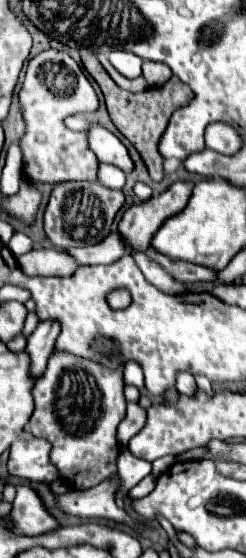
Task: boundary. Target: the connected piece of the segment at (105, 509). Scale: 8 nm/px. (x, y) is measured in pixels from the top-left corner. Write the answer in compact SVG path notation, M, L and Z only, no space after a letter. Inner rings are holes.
M113 476L111 480L105 480L99 486L85 490L85 492L69 490L69 492L57 496L55 504L67 516L77 516L77 518L85 518L85 520L107 518L107 520L117 520L132 528L148 527L148 524L134 521L123 510L117 508L115 492L117 492L119 484L121 484L119 476Z

